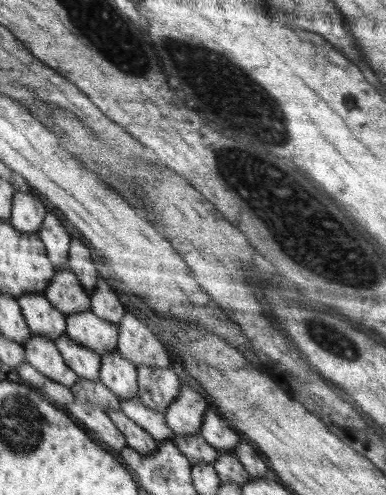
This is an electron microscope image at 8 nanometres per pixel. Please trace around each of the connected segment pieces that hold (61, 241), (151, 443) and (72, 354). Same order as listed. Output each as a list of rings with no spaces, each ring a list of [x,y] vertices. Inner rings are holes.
[[[46,212],[38,234],[49,254],[49,259],[54,264],[55,270],[58,270],[60,264],[69,262],[68,254],[72,238],[66,232],[66,228],[60,224],[56,214]]]
[[[121,408],[118,410],[106,410],[110,420],[118,427],[127,440],[127,446],[146,456],[158,448],[157,442],[136,424],[132,422]]]
[[[68,334],[60,336],[55,340],[58,352],[64,358],[64,364],[74,370],[79,378],[84,380],[99,380],[101,357],[94,354],[92,350],[76,344]]]

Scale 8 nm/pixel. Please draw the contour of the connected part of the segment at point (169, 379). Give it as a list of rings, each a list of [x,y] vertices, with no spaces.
[[[137,367],[138,396],[146,408],[163,415],[181,392],[181,380],[172,368]]]

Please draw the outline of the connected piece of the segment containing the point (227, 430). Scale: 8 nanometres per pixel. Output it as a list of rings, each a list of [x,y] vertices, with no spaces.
[[[211,405],[204,414],[199,434],[219,454],[235,454],[234,448],[240,442],[240,434]]]

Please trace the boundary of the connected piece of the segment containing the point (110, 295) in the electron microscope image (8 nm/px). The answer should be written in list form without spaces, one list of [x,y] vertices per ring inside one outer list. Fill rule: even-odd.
[[[98,278],[96,290],[90,294],[91,311],[110,324],[120,324],[126,311],[119,301],[116,291],[102,278]]]

